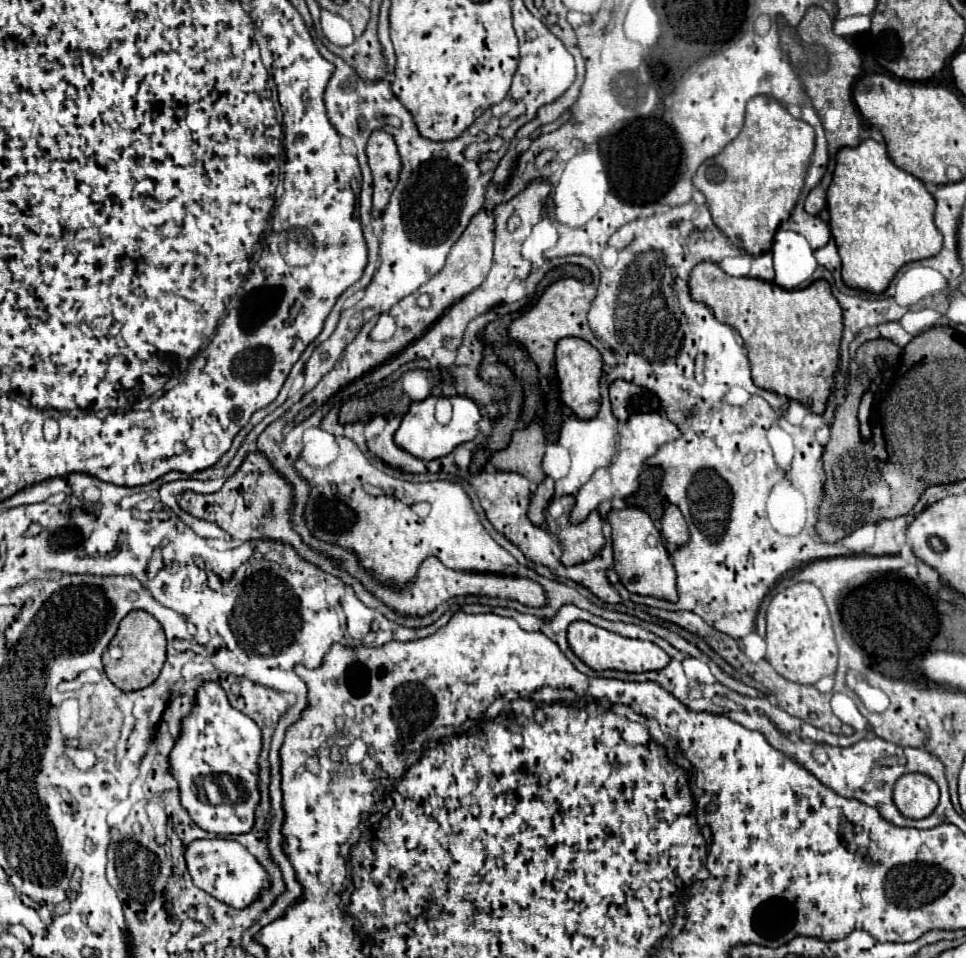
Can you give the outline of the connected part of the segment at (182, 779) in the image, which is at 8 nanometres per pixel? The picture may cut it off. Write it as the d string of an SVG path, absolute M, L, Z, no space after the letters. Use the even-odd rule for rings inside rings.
M204 681L194 695L190 715L182 719L180 737L168 757L170 773L180 787L180 803L200 829L216 835L240 835L252 829L254 807L260 801L256 765L260 747L260 727L230 705L220 683ZM226 783L234 783L236 789L228 791Z

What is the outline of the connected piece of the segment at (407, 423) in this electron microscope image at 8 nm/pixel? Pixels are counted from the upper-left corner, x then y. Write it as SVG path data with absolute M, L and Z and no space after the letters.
M428 395L424 401L414 401L408 409L408 413L402 417L402 423L394 435L394 441L398 447L402 447L404 451L408 451L410 455L422 459L422 461L432 461L432 459L440 459L446 457L448 453L452 453L458 445L472 441L478 433L478 421L482 421L482 411L480 405L470 399L470 397L450 397L450 403L454 407L452 419L448 425L440 425L434 419L434 405L436 405L436 397Z

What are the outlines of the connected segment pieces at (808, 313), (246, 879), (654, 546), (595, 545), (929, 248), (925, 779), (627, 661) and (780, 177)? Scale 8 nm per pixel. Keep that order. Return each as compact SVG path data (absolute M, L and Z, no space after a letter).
M698 263L690 273L692 299L714 309L714 317L732 325L744 339L758 387L800 401L812 413L824 413L840 355L842 309L824 279L804 289L782 289L772 281L726 275L716 263Z
M196 839L186 847L184 857L194 885L234 909L248 907L256 899L260 889L270 885L266 871L260 867L256 857L252 857L234 839Z
M636 507L612 509L608 513L608 521L612 525L612 541L614 541L614 571L618 573L622 585L630 593L676 601L678 599L676 571L668 557L668 551L660 539L660 533L654 527L648 513L642 509L636 509Z
M564 495L558 499L564 507L562 517L554 519L552 515L546 515L548 529L560 539L562 545L562 563L564 565L578 565L584 561L594 559L598 551L604 547L604 535L602 535L602 517L598 511L592 511L586 521L572 525L568 521L568 513L574 507L574 497Z
M868 139L858 147L844 147L838 151L826 203L830 213L830 231L842 259L842 279L848 287L884 293L900 267L934 257L942 249L942 235L934 225L934 197L926 191L918 177L896 167L886 155L886 145L876 143L874 139Z
M924 773L902 775L894 785L894 803L902 815L924 819L938 805L938 785Z
M588 621L570 623L566 637L568 637L570 649L574 651L574 655L580 657L594 671L618 669L618 671L628 671L628 673L640 673L640 671L656 671L656 669L666 667L666 663L670 663L670 657L658 645L654 645L650 641L628 639L622 635L616 635L616 633L606 631Z
M758 95L750 99L746 105L746 121L738 137L732 143L728 143L722 153L704 161L698 167L694 175L694 185L704 193L716 227L734 245L738 245L740 249L744 247L748 255L762 255L770 251L780 223L790 217L790 211L796 205L796 199L804 187L804 177L810 165L812 151L814 151L814 129L806 121L792 117L786 111L786 107L782 107L778 101Z

